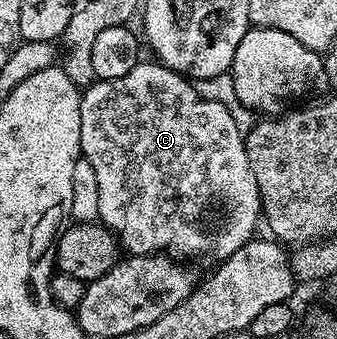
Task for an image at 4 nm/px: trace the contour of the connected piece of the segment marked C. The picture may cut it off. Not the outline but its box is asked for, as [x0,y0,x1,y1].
[79,60,262,263]

